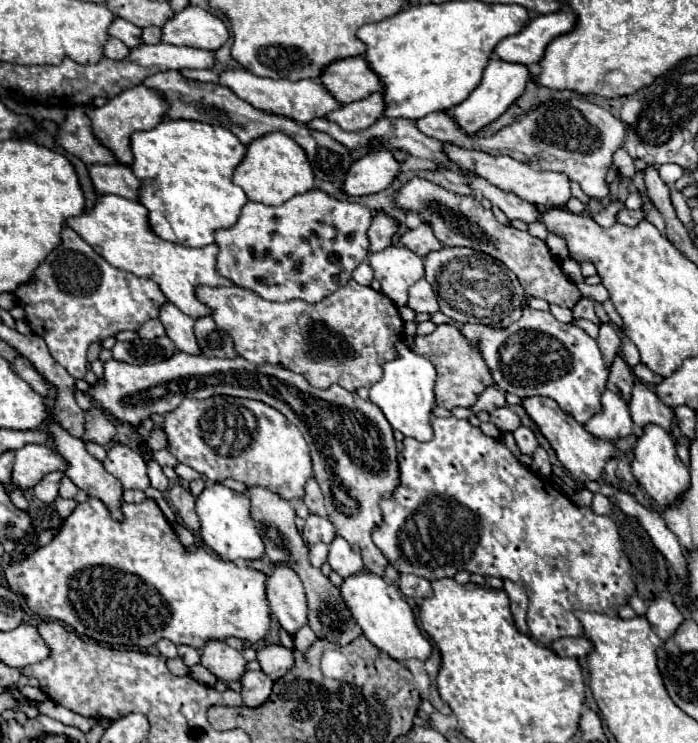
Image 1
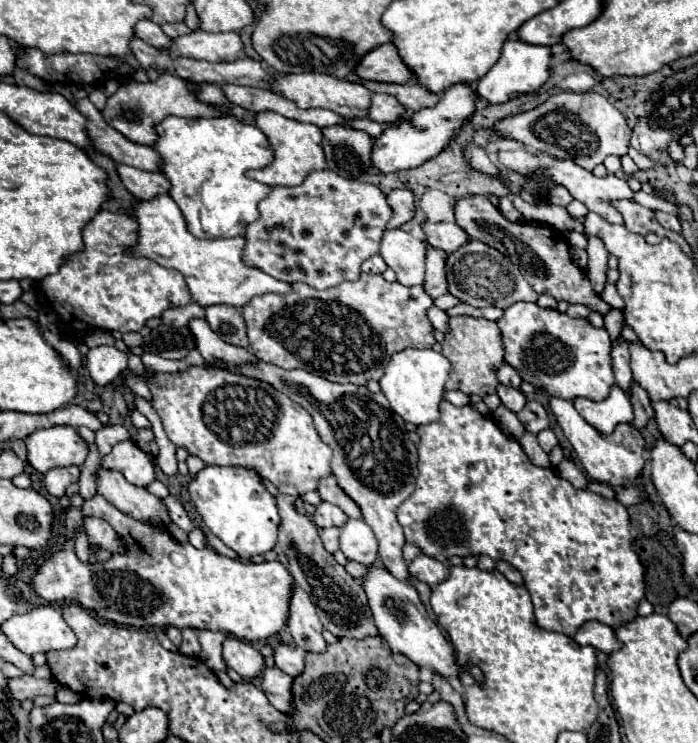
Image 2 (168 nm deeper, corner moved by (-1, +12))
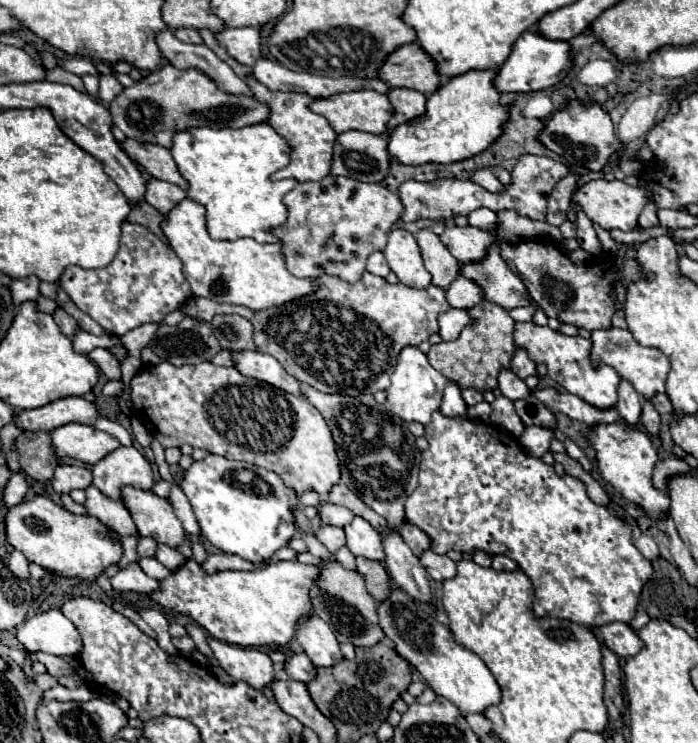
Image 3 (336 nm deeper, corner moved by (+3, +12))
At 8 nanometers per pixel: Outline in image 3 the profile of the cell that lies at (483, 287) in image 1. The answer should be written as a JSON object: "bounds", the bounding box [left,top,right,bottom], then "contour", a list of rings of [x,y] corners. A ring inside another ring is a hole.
{"bounds":[460,242,528,310],"contour":[[[494,242],[488,250],[488,256],[482,262],[476,264],[464,264],[460,268],[460,274],[466,278],[476,280],[486,300],[510,310],[518,306],[528,306],[526,300],[526,286],[522,280],[508,268],[506,260],[500,256],[500,246]]]}

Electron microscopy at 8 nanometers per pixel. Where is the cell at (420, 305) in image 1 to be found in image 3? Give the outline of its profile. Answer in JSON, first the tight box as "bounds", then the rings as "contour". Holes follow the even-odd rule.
{"bounds":[416,230,460,290],"contour":[[[418,230],[416,240],[424,258],[424,266],[432,274],[432,284],[446,290],[450,282],[458,276],[460,262],[448,252],[438,234],[430,230]]]}

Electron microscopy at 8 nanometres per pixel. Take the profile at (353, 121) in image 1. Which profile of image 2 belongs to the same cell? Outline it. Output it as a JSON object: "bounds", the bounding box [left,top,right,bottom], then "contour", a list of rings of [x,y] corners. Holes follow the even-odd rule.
{"bounds":[368,94,406,122],"contour":[[[372,94],[372,104],[368,108],[368,118],[374,122],[392,122],[398,120],[406,108],[390,94]]]}

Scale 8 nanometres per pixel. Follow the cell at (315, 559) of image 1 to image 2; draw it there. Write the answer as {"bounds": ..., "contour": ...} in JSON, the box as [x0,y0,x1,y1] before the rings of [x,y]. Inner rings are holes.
{"bounds":[320,528,338,554],"contour":[[[326,528],[326,530],[320,530],[320,538],[322,538],[322,544],[324,548],[332,554],[338,550],[338,528]]]}

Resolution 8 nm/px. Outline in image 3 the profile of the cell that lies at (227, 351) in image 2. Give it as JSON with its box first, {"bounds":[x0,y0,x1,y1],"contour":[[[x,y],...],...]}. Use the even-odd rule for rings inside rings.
{"bounds":[232,352,302,396],"contour":[[[232,352],[234,354],[234,360],[236,360],[236,368],[246,374],[246,376],[252,376],[260,382],[266,382],[266,384],[272,384],[288,394],[294,394],[294,396],[302,396],[300,392],[300,382],[288,374],[284,370],[284,366],[274,358],[274,356],[268,356],[268,354],[262,354],[262,352]]]}

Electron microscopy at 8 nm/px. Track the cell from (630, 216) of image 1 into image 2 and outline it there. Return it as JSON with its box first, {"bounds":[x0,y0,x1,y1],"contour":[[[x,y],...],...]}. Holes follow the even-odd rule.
{"bounds":[654,210,680,232],"contour":[[[654,210],[654,214],[656,214],[656,220],[658,220],[660,226],[664,226],[672,232],[680,232],[680,222],[674,214],[666,214],[666,212],[660,212],[660,210]]]}

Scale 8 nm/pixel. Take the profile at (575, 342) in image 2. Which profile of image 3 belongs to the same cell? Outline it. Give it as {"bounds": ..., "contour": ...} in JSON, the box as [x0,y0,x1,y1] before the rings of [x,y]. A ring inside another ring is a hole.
{"bounds":[514,322,620,410],"contour":[[[518,322],[516,330],[514,330],[514,340],[518,344],[518,348],[526,348],[530,358],[538,364],[546,364],[548,366],[548,376],[558,382],[562,388],[566,388],[570,394],[582,398],[586,404],[600,408],[600,410],[608,410],[616,406],[618,400],[618,384],[620,384],[620,376],[614,368],[608,366],[600,366],[594,368],[590,364],[590,346],[592,342],[582,338],[582,336],[564,336],[560,332],[550,330],[548,326],[536,326],[534,322]]]}

